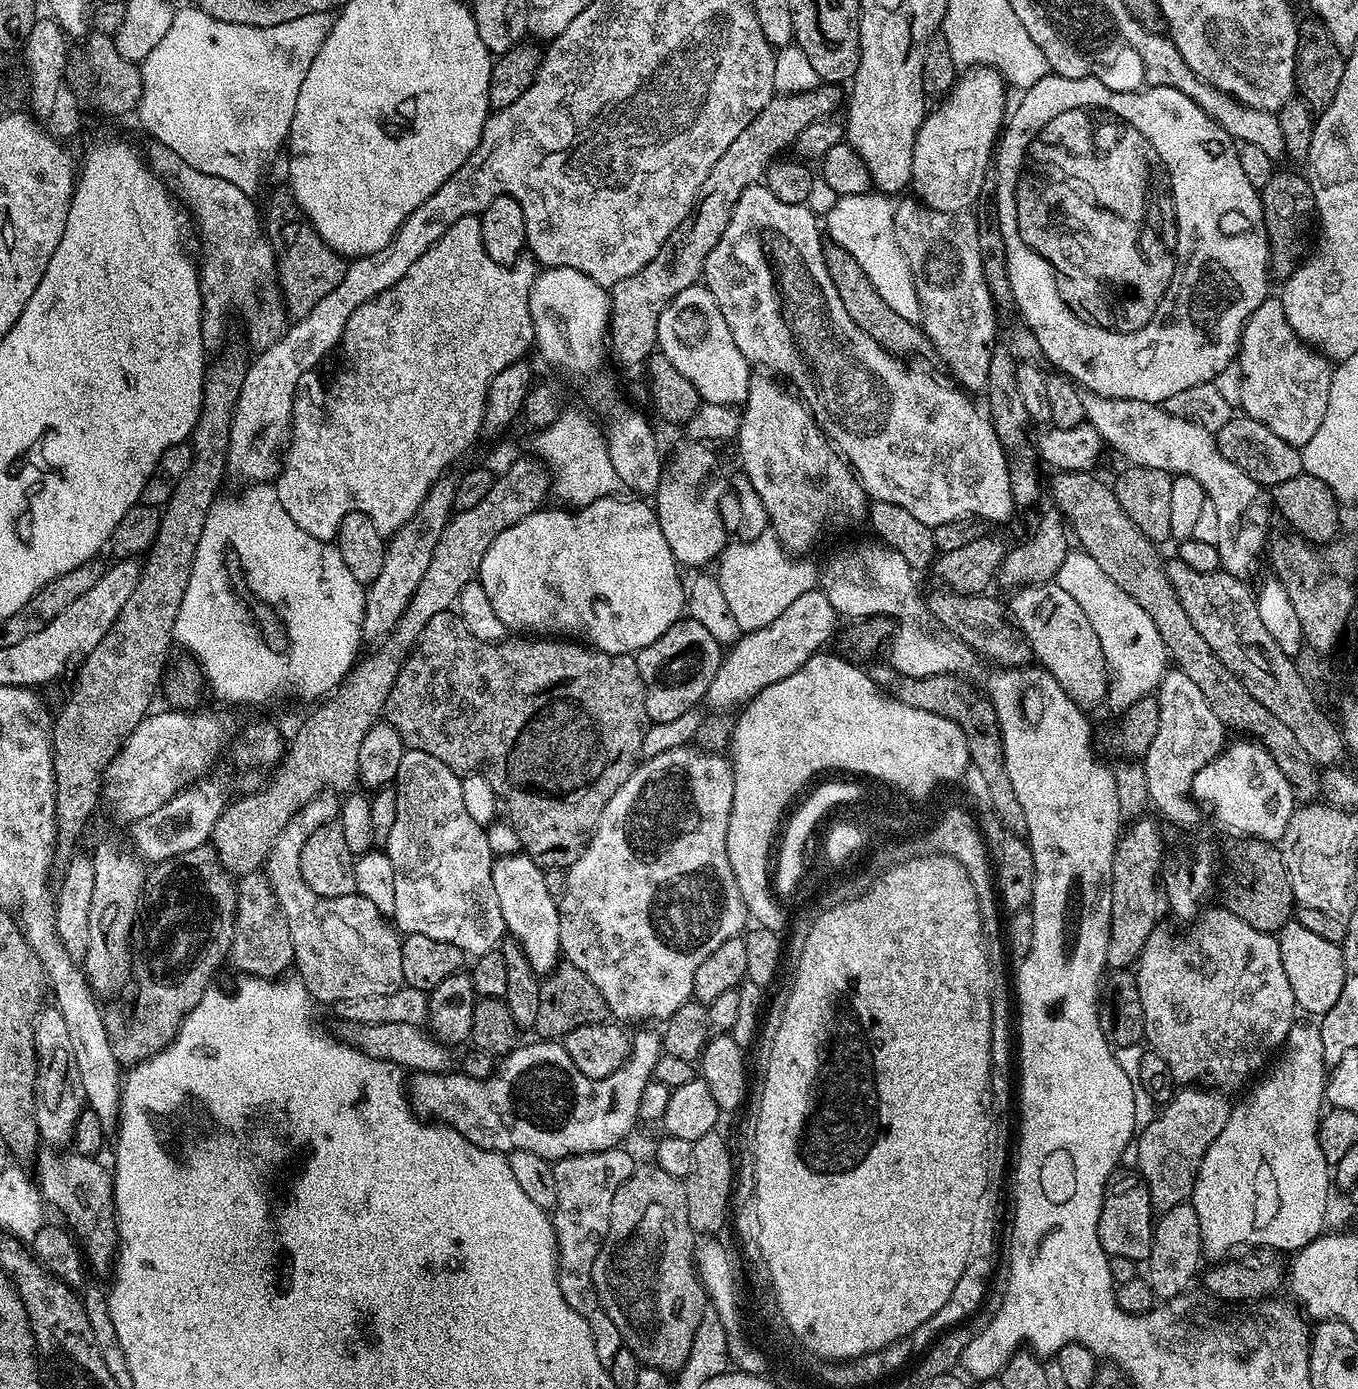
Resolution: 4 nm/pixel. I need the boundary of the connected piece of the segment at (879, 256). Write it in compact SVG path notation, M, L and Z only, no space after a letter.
M879 190L849 196L837 195L834 206L823 217L822 224L826 229L827 239L846 250L862 266L863 273L870 278L871 285L878 290L882 301L899 317L919 325L922 317L912 271L898 246L898 238L894 238L896 205L897 201L891 195Z

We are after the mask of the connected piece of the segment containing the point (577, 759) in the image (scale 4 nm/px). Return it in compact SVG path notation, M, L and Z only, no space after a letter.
M455 611L439 612L434 614L434 618L430 618L430 622L426 626L426 630L420 635L420 642L416 645L414 651L404 661L404 665L400 667L398 678L394 682L394 686L390 690L390 694L384 703L383 719L394 728L402 738L405 749L422 750L422 754L430 754L434 758L438 758L438 762L442 762L446 766L450 766L450 770L457 774L476 773L486 778L493 787L496 799L502 805L503 811L508 811L506 820L512 825L513 830L517 832L519 847L522 849L523 855L531 858L539 868L550 869L558 868L567 870L576 859L584 852L584 848L592 840L592 831L598 826L598 822L602 818L602 810L606 810L606 802L610 802L610 798L614 798L614 794L618 790L618 786L622 786L622 782L626 782L626 778L630 778L630 774L636 768L638 761L641 759L640 747L642 746L642 738L646 734L649 726L648 715L646 714L646 694L642 686L642 674L638 674L638 666L636 665L635 655L622 654L610 655L608 652L599 652L598 649L585 646L580 642L565 642L560 638L505 638L495 644L487 644L478 638L474 638L474 634L470 634L470 630L466 630L466 626L462 623L459 615Z

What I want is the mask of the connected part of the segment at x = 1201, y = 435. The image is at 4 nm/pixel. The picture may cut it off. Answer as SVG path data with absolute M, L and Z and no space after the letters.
M1081 391L1080 397L1084 403L1084 419L1098 430L1098 434L1104 439L1109 449L1117 448L1128 459L1129 465L1138 468L1153 468L1171 474L1173 477L1189 475L1195 481L1200 482L1207 492L1207 503L1214 506L1218 512L1219 539L1216 549L1220 555L1220 568L1234 576L1247 577L1247 572L1256 564L1260 551L1265 551L1269 543L1268 523L1274 520L1274 508L1270 503L1269 493L1265 485L1254 482L1246 470L1234 466L1230 458L1226 458L1216 447L1214 433L1206 430L1201 424L1196 424L1187 416L1175 416L1167 412L1163 406L1157 406L1150 402L1138 402L1126 398L1106 398L1093 392Z

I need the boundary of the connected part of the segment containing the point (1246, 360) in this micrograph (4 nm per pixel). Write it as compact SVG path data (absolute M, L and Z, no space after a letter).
M1279 299L1263 300L1250 314L1244 323L1244 332L1240 336L1238 363L1241 368L1241 402L1239 407L1243 415L1262 422L1262 426L1270 426L1282 442L1290 442L1295 448L1303 449L1314 434L1318 434L1318 426L1322 426L1322 418L1326 418L1326 402L1330 398L1330 382L1332 381L1333 365L1327 356L1320 355L1315 348L1305 344L1298 334L1286 322L1286 314L1282 310Z

